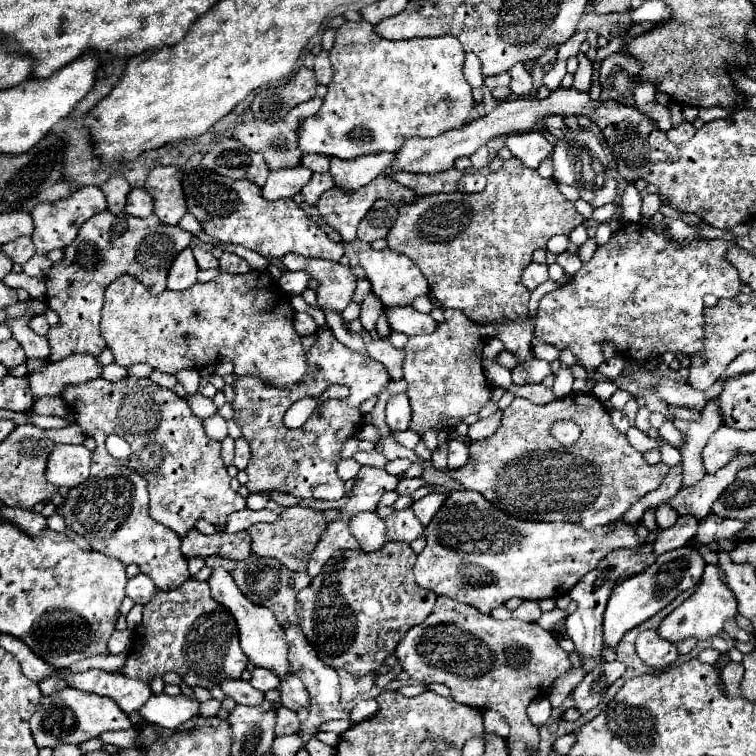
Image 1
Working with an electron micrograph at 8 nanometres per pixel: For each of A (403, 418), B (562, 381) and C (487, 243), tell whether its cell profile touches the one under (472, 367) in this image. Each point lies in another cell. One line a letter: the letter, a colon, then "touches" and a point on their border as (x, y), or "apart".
A: touches (410, 408)
B: apart
C: touches (463, 314)

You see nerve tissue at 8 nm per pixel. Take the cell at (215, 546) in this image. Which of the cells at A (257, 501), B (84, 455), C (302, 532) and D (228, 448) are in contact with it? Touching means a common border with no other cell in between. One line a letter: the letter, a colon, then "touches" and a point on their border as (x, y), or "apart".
A: apart
B: apart
C: touches (250, 541)
D: apart

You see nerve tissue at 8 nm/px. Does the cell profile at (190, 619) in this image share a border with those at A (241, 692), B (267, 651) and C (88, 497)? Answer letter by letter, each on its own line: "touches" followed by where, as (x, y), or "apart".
A: touches (228, 678)
B: touches (234, 619)
C: touches (175, 587)

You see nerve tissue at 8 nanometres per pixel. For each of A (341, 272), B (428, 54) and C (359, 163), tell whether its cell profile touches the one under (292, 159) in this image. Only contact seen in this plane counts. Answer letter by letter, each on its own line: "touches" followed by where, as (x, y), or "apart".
A: apart
B: touches (301, 123)
C: apart

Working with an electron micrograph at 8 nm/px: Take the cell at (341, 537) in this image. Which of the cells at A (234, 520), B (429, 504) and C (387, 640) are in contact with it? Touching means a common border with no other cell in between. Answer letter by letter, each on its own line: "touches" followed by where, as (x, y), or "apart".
A: apart
B: apart
C: touches (333, 555)

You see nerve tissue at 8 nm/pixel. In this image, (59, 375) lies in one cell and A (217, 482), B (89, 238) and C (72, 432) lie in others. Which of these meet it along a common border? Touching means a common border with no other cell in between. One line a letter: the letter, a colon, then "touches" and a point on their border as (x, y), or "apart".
A: touches (79, 383)
B: touches (73, 354)
C: apart

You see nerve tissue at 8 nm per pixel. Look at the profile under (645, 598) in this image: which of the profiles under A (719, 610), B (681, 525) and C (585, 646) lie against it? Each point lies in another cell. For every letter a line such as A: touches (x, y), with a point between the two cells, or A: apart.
A: touches (701, 575)
B: touches (674, 549)
C: touches (602, 617)

